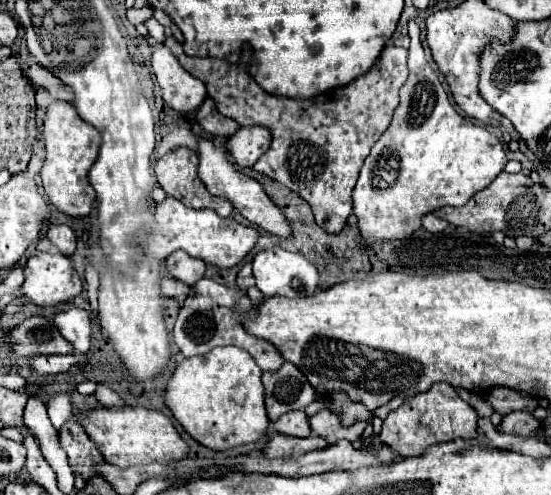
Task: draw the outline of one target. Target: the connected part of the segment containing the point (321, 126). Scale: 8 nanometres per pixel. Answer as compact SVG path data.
M172 36L166 38L164 46L168 46L172 50L172 54L178 58L178 62L182 64L182 68L186 72L190 72L194 78L198 78L206 84L208 96L216 102L216 108L222 116L236 120L240 126L270 128L270 134L272 134L270 148L266 154L260 156L260 160L252 168L256 172L284 184L288 190L296 192L302 200L306 200L310 204L316 224L322 226L328 234L338 234L344 228L348 216L352 214L352 190L356 186L364 158L368 156L370 148L378 142L382 132L386 132L386 128L392 120L394 108L398 106L398 92L408 78L408 66L406 66L408 50L400 48L400 46L386 46L382 50L380 58L376 60L376 64L360 78L352 80L350 84L346 84L342 88L320 94L316 98L298 100L298 98L280 98L280 96L264 92L254 82L254 78L246 72L244 62L228 64L226 60L218 60L218 58L190 58L184 54L182 44L176 42Z

